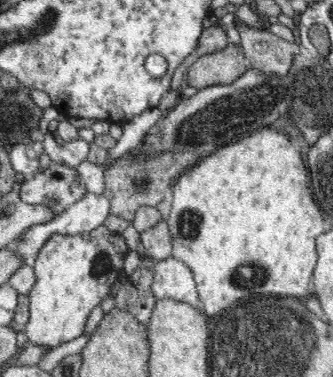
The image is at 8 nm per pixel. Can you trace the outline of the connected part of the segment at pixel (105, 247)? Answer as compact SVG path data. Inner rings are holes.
M104 223L82 234L62 231L50 234L33 265L36 282L28 293L27 341L50 351L60 343L83 335L92 309L122 273L123 260L129 251L125 237L118 232L112 233Z

